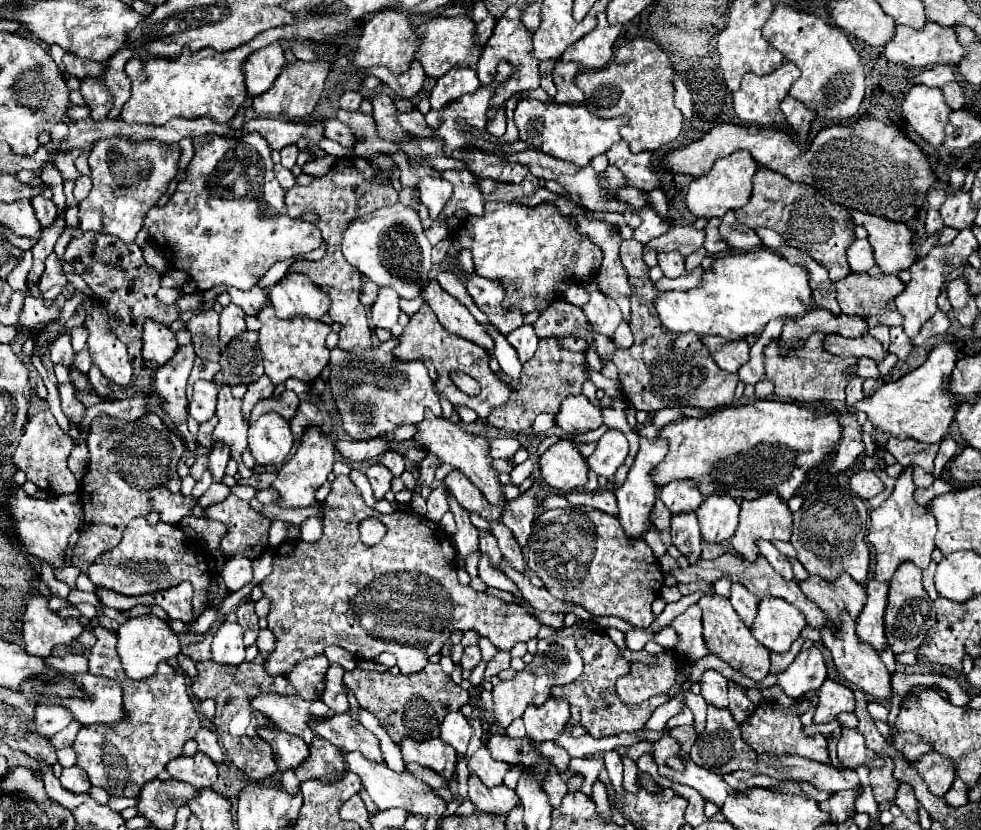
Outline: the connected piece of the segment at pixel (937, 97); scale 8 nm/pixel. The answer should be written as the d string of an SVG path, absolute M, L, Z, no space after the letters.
M916 85L908 91L902 103L902 115L906 123L930 145L938 147L944 141L944 127L948 123L950 107L944 103L940 89Z

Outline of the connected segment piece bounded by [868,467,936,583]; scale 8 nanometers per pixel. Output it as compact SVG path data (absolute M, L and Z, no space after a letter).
M906 467L904 473L898 477L892 495L870 513L868 523L868 541L876 553L876 569L874 579L880 583L890 583L892 575L896 573L898 565L904 561L912 561L916 567L926 569L930 563L930 555L934 551L934 535L936 535L936 521L914 501L914 483L912 483L912 467Z

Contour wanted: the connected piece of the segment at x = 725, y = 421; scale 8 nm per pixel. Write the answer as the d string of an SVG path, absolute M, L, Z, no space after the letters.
M754 401L738 407L724 407L704 419L676 419L658 431L668 441L668 455L652 471L658 487L674 479L692 479L704 497L722 493L736 501L778 493L788 501L804 477L840 441L836 413L800 407L784 401Z

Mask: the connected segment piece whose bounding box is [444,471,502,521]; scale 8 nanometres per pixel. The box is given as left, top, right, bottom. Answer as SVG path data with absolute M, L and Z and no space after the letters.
M460 471L450 473L444 479L444 483L464 509L468 509L472 513L480 513L486 521L498 521L500 519L502 509L490 505L490 501L486 501L486 497L482 497L482 493L478 493L478 489L470 483L470 479L464 477Z

